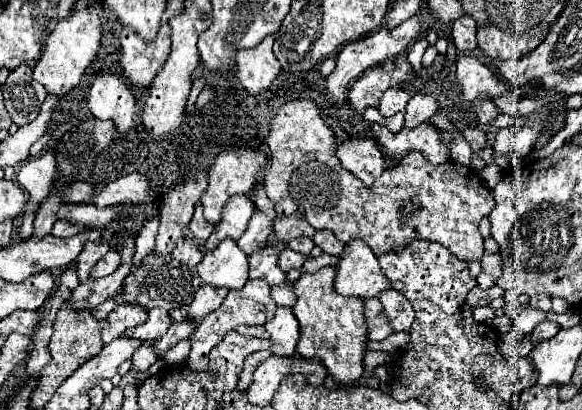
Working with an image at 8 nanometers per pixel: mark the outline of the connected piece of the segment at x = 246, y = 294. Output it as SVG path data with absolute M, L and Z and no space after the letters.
M249 279L243 289L239 289L239 291L229 291L227 297L225 297L225 301L221 303L221 307L215 309L213 313L209 313L209 315L195 327L195 333L191 335L191 351L189 351L189 355L187 355L187 367L189 367L191 371L197 371L197 373L199 373L199 371L205 371L209 351L225 337L227 331L233 331L233 329L237 329L239 325L249 325L249 327L253 327L253 325L263 325L263 323L267 323L267 321L275 315L275 309L277 309L277 305L275 305L275 301L271 299L269 291L271 291L271 287L265 283L265 279Z

